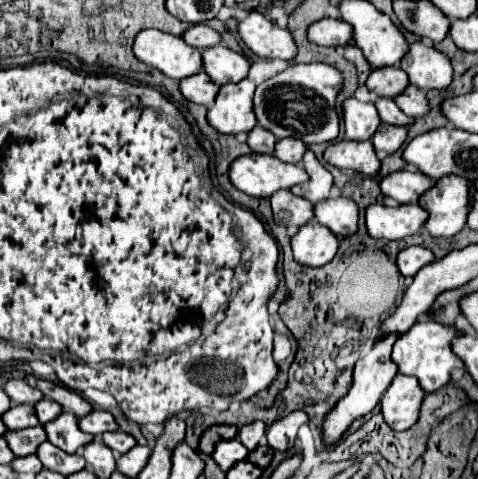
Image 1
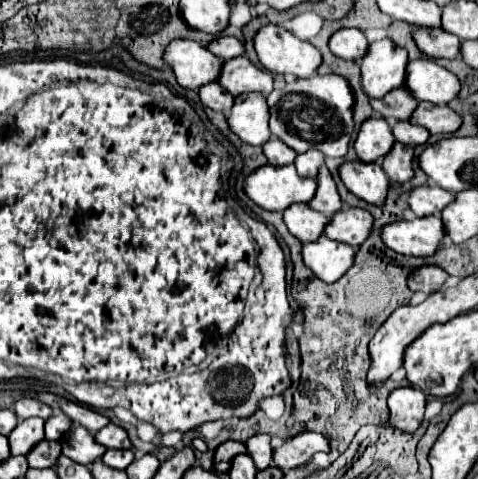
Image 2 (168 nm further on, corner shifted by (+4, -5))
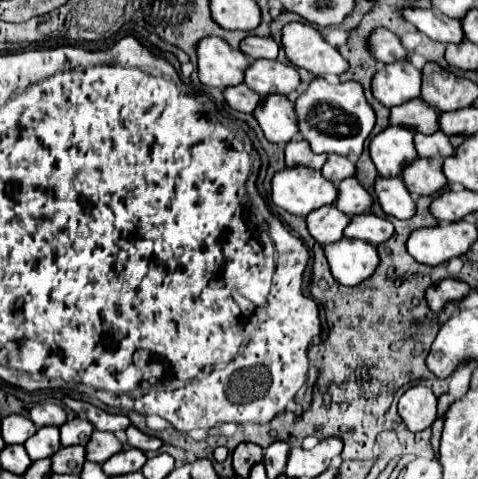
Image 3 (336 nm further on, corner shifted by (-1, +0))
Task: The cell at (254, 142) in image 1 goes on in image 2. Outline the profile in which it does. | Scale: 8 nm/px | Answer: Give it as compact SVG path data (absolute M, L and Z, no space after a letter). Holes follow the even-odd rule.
M276 137L266 141L266 145L262 145L262 151L264 151L270 165L288 165L296 157L296 151L292 151L286 143L278 141Z

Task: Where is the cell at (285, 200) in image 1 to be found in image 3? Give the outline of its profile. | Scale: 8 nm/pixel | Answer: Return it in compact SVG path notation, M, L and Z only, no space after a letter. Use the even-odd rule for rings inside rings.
M323 206L315 212L311 212L305 220L307 220L309 234L321 246L327 246L327 244L333 244L343 238L343 230L349 224L351 216L339 212L335 206Z

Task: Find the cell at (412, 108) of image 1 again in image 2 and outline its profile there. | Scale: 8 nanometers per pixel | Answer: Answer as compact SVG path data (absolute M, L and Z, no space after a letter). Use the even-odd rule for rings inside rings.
M420 101L418 109L414 109L414 117L410 117L410 123L422 125L432 135L436 135L436 133L454 133L462 121L446 105L430 105L428 101Z

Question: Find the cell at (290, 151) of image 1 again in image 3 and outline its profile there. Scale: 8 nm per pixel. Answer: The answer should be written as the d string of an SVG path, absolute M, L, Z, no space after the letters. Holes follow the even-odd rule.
M331 154L329 160L327 160L327 164L323 166L321 174L323 174L327 180L331 180L333 184L339 184L339 182L345 180L345 178L357 176L357 166L355 166L349 158Z

